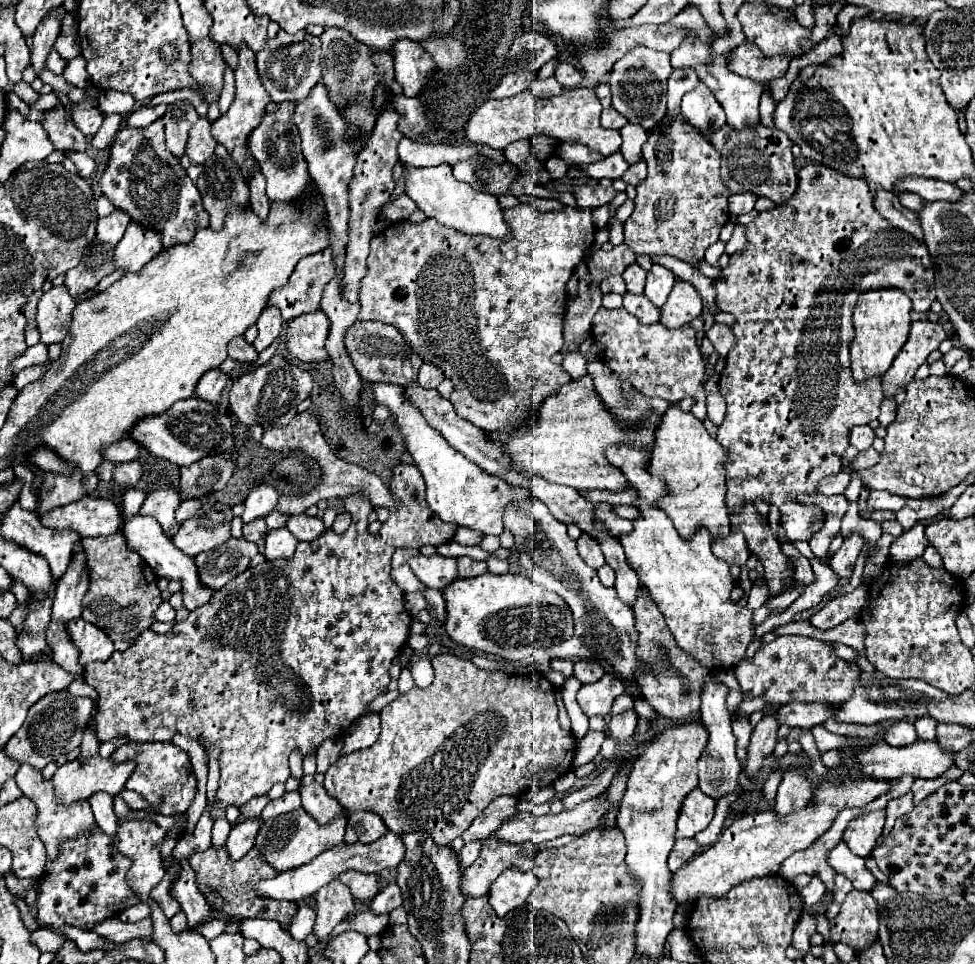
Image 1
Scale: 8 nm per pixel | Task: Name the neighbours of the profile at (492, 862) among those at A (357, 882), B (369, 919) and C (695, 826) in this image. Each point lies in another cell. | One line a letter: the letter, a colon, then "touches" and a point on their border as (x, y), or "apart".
A: apart
B: apart
C: apart

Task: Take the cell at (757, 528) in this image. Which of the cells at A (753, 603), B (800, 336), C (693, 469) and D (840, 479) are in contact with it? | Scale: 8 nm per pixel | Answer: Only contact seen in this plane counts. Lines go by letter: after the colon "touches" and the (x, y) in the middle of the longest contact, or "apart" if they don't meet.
A: touches (768, 588)
B: touches (741, 505)
C: touches (729, 521)
D: apart

